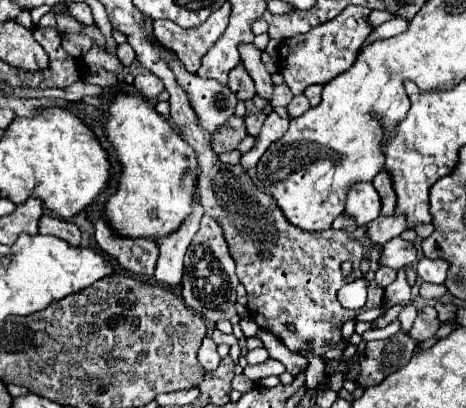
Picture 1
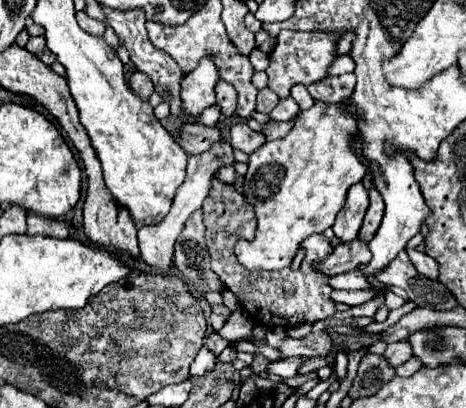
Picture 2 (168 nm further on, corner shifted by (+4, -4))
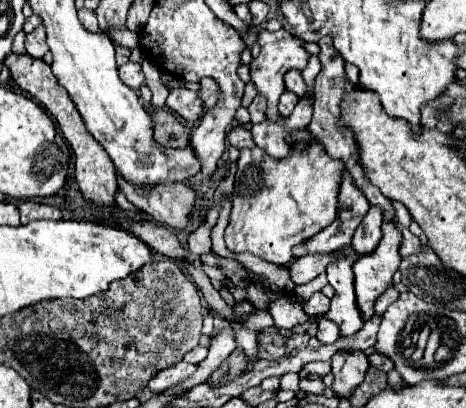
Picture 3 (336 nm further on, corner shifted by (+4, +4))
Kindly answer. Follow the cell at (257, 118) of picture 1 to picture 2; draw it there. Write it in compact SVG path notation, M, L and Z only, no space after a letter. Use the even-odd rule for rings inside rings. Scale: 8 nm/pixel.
M239 122L239 124L233 124L231 126L231 146L245 152L245 154L251 154L255 152L259 146L263 146L265 142L265 136L263 134L257 134L253 132L247 124Z

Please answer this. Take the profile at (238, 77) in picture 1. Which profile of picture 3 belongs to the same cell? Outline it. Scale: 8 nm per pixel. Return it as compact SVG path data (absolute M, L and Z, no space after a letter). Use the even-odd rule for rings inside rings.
M205 78L199 82L201 84L201 92L199 92L199 98L203 100L205 108L215 108L217 106L217 82L213 82L213 78Z

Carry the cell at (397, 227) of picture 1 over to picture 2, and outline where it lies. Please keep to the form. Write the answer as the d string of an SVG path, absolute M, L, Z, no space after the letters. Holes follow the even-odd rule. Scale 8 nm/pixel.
M353 240L353 244L335 246L333 252L325 260L315 262L313 268L325 276L337 276L355 270L359 264L365 264L367 260L369 260L367 244L361 244L361 240Z

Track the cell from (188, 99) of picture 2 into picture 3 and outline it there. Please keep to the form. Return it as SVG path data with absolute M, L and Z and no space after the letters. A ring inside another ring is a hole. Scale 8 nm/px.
M185 86L173 88L171 94L169 94L169 98L167 98L167 104L183 120L187 120L187 124L193 124L203 114L203 104L199 100L199 94L193 92L193 90L187 90Z

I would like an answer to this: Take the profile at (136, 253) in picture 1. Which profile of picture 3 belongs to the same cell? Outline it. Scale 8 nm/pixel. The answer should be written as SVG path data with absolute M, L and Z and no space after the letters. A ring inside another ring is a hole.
M9 54L5 58L5 66L11 72L11 78L15 80L15 84L29 92L37 102L41 102L45 106L45 110L55 118L55 122L59 124L65 140L71 144L73 154L75 154L75 180L79 182L81 194L87 202L101 206L101 208L115 208L115 194L119 190L117 184L117 174L113 168L113 162L109 160L107 152L101 148L101 144L87 132L73 100L69 100L69 94L65 92L65 88L61 88L57 84L57 78L51 72L51 66L45 64L41 58L33 58L29 54Z

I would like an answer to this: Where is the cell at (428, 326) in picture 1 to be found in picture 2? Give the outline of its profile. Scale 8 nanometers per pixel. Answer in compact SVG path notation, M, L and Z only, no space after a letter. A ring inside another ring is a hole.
M405 340L397 342L397 344L389 344L383 356L389 362L389 366L397 368L397 366L405 364L411 358L411 348L409 348L409 344L405 344Z

